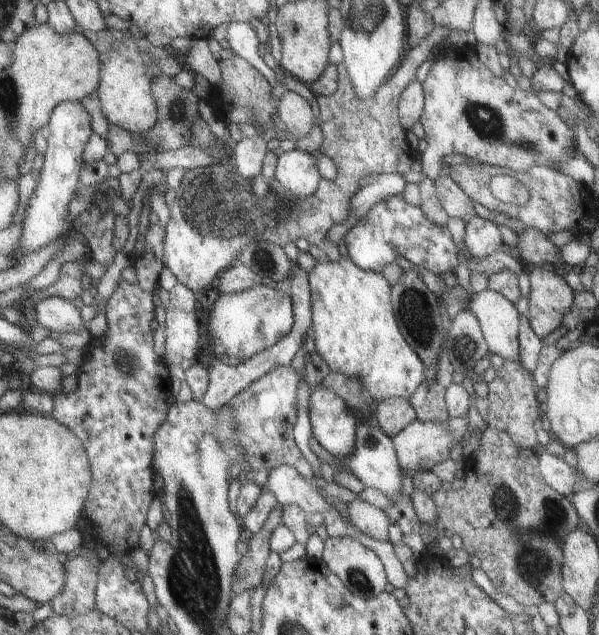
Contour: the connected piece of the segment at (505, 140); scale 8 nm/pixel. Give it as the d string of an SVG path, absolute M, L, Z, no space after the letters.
M473 47L464 48L447 48L435 59L434 66L430 69L426 80L422 82L424 91L424 108L422 111L420 123L424 126L426 132L426 143L428 147L424 149L424 153L418 155L418 160L422 164L422 172L426 178L436 180L439 177L440 165L442 165L444 158L448 155L462 154L469 160L477 159L482 164L489 164L490 166L497 166L502 168L509 168L510 170L517 170L524 172L533 166L547 166L548 168L555 168L558 162L565 162L570 157L568 150L577 146L576 131L569 123L564 123L559 117L557 111L552 111L547 108L544 103L538 99L536 93L532 89L526 91L520 87L511 87L504 78L498 78L477 59L477 53Z

